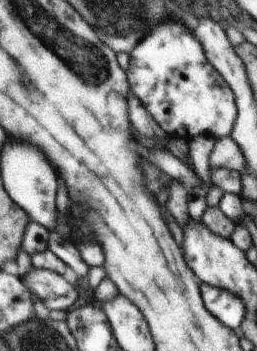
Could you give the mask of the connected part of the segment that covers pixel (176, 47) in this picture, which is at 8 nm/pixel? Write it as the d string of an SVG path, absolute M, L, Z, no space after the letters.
M172 19L162 22L129 55L126 75L130 89L168 137L189 141L202 134L216 140L231 135L237 114L233 91L206 59L201 43L186 25Z

